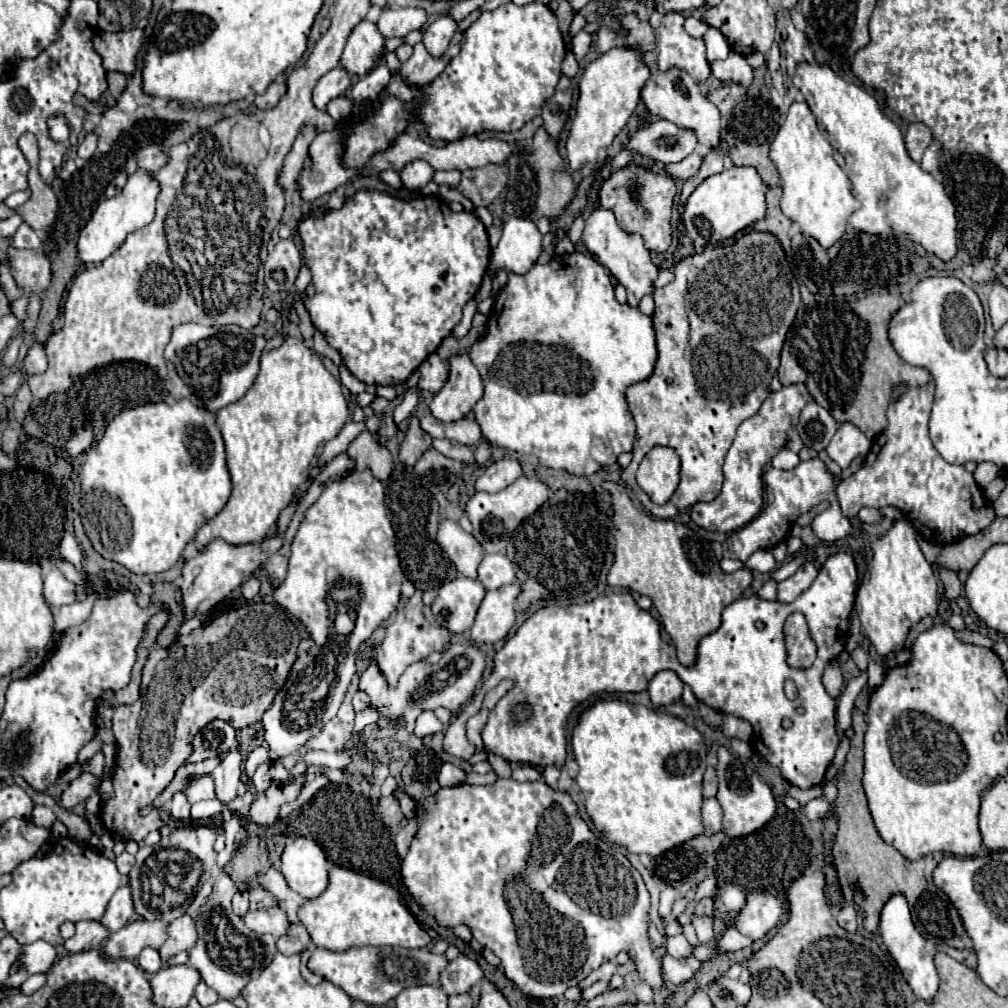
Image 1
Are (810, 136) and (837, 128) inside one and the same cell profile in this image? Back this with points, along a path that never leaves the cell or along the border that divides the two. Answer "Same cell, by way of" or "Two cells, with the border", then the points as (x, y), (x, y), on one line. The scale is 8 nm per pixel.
Two cells, with the border (802, 99), (813, 113), (821, 134), (825, 136), (835, 150)

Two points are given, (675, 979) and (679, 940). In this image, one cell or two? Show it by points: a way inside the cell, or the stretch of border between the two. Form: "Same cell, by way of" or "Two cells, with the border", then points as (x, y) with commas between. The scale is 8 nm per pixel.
Two cells, with the border (667, 953), (670, 954), (673, 958), (678, 959), (686, 958), (692, 955)

